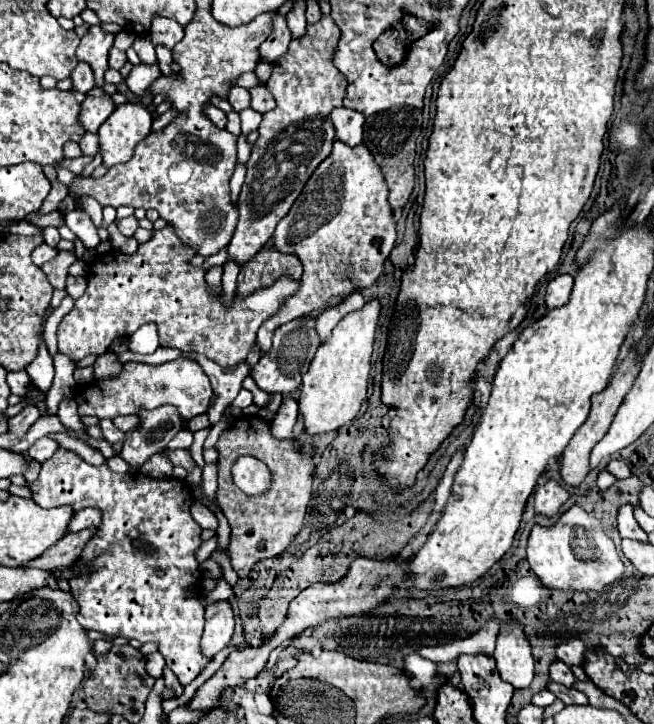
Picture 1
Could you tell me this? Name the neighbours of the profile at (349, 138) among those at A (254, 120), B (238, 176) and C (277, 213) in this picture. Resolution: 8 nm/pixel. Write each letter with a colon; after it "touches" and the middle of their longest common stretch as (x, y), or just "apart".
A: apart
B: apart
C: touches (332, 120)

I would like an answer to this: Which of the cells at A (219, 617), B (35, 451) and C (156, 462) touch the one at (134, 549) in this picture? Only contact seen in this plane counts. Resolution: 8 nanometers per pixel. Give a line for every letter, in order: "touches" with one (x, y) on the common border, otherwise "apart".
A: touches (201, 637)
B: touches (50, 456)
C: touches (153, 477)

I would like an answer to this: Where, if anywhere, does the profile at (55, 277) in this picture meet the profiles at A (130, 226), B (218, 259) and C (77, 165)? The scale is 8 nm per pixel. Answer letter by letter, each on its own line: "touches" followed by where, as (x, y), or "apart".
A: apart
B: apart
C: apart

